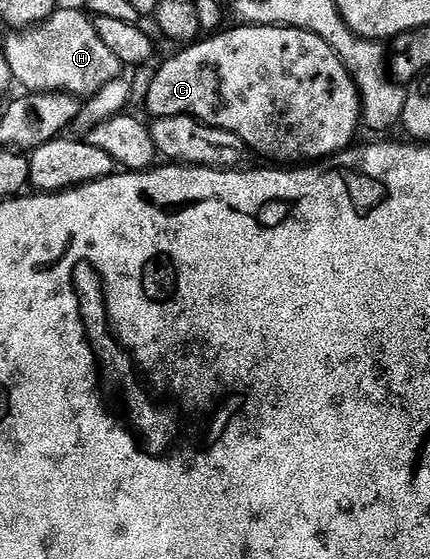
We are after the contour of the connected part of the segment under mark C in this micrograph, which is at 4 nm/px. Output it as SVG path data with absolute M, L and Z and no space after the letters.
M277 24L237 27L228 27L180 47L176 56L160 63L149 89L146 115L155 120L192 116L203 124L229 130L237 134L252 153L260 152L267 159L264 161L279 166L322 162L352 147L356 143L355 131L361 128L363 104L359 101L355 80L337 50L307 28L285 28Z

